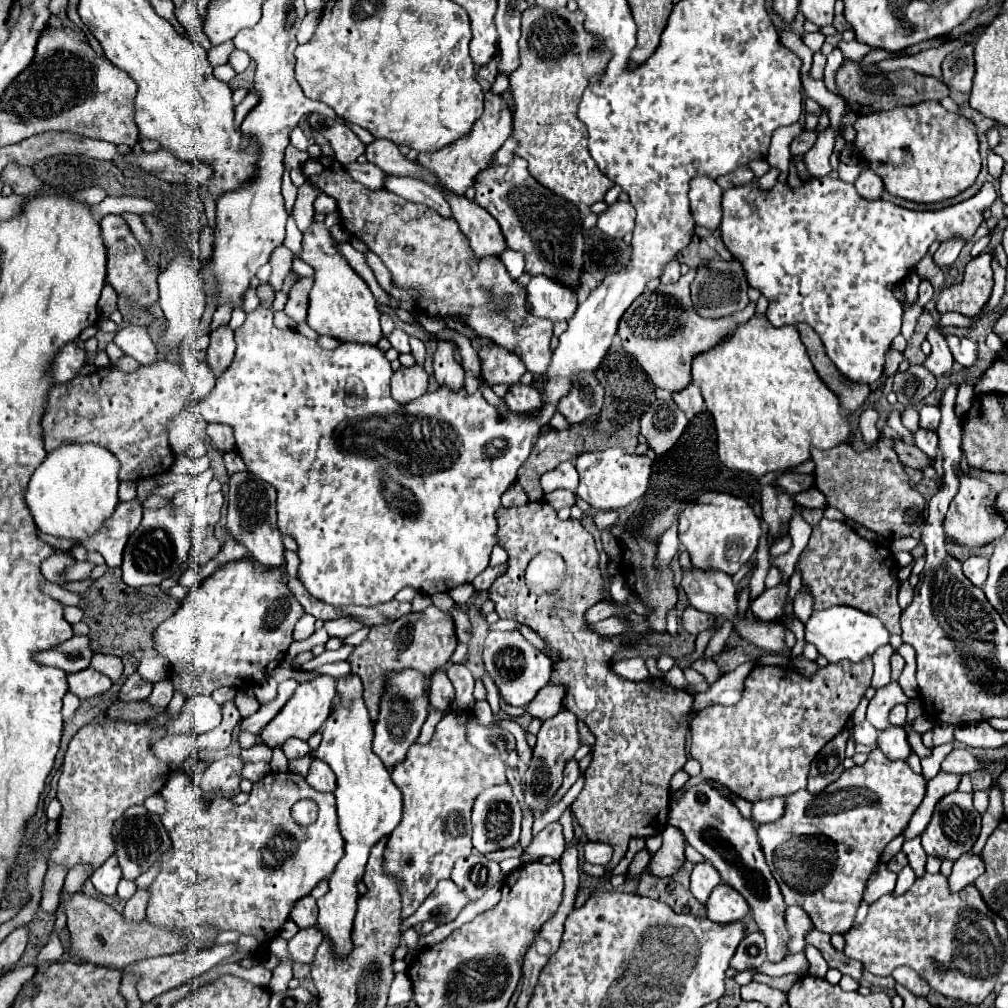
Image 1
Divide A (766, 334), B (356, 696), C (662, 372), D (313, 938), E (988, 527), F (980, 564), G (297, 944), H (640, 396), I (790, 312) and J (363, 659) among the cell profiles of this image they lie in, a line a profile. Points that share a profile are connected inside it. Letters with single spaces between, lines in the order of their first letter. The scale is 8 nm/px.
A
B
C
D G
E
F
H
I
J

